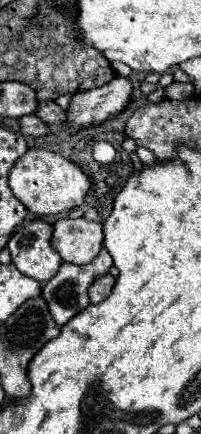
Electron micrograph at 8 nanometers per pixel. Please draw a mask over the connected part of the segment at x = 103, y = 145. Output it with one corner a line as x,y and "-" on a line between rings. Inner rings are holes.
97,141
93,145
93,159
99,161
99,163
103,163
103,165
113,163
115,161
115,149
113,149
113,145
107,143
107,141

